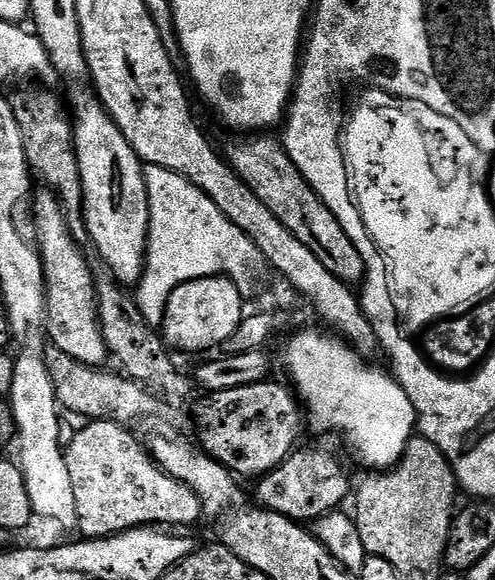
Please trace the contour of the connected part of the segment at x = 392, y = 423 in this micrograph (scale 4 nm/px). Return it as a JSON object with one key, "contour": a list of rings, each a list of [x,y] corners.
{"contour":[[[301,330],[285,346],[285,366],[289,369],[290,378],[288,381],[307,415],[308,429],[310,426],[313,430],[341,430],[346,444],[357,453],[358,460],[369,466],[365,468],[373,472],[387,470],[399,461],[410,438],[414,437],[417,425],[415,408],[407,392],[388,369],[368,366],[365,363],[368,361],[344,338],[321,330]]]}

